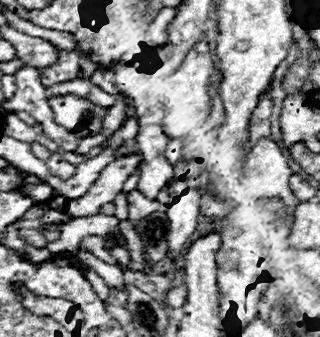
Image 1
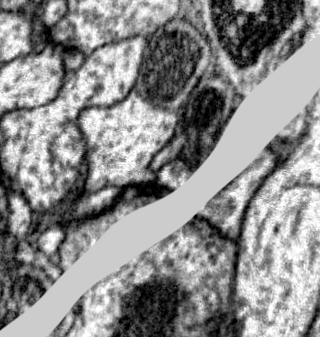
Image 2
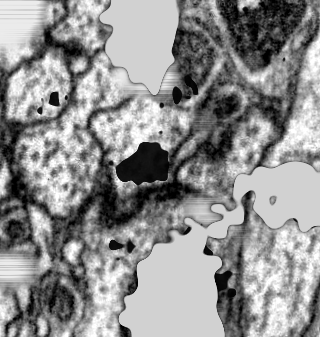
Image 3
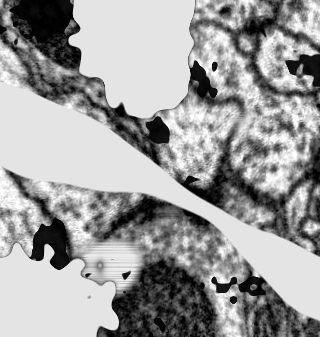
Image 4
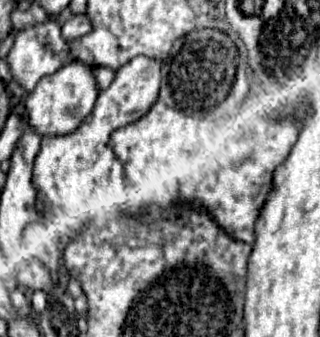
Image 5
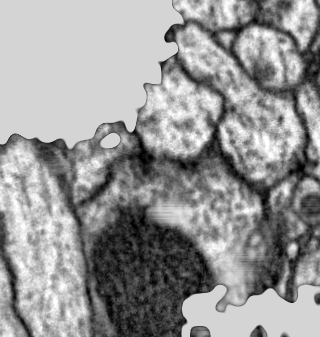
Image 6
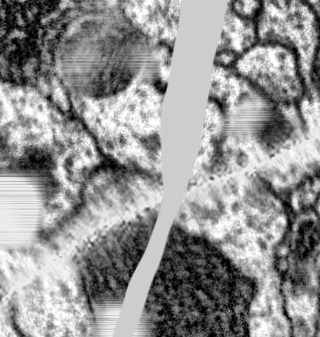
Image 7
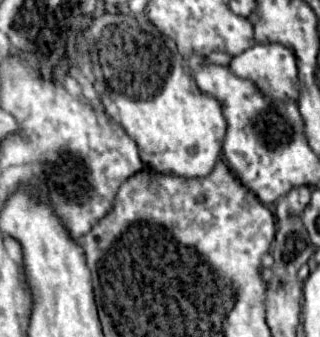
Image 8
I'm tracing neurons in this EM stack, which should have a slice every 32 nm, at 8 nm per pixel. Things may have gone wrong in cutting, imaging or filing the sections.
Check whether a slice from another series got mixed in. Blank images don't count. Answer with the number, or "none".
1

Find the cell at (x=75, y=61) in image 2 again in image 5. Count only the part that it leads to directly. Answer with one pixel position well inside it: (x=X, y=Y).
(x=105, y=77)

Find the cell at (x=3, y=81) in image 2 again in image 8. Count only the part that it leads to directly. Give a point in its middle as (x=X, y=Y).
(x=272, y=67)

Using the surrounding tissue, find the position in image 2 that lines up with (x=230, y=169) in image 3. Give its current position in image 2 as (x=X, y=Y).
(x=230, y=191)

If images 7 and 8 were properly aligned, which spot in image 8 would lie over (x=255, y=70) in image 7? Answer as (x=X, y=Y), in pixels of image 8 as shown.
(x=255, y=71)

